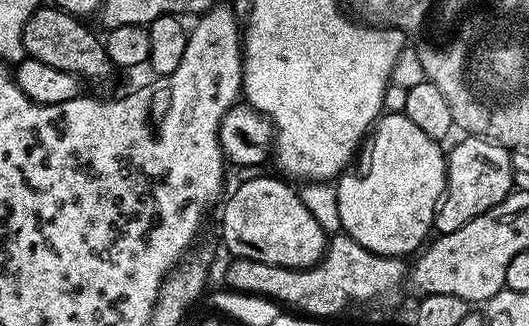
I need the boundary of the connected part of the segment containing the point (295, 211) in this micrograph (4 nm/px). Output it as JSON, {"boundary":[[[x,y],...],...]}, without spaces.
{"boundary":[[[268,175],[248,179],[232,196],[229,194],[223,200],[224,212],[220,215],[220,235],[224,238],[224,247],[229,251],[229,256],[237,259],[262,261],[266,265],[282,265],[290,269],[313,267],[327,251],[329,236],[300,200],[299,190],[296,187],[292,188],[291,182],[280,179],[271,179]]]}

